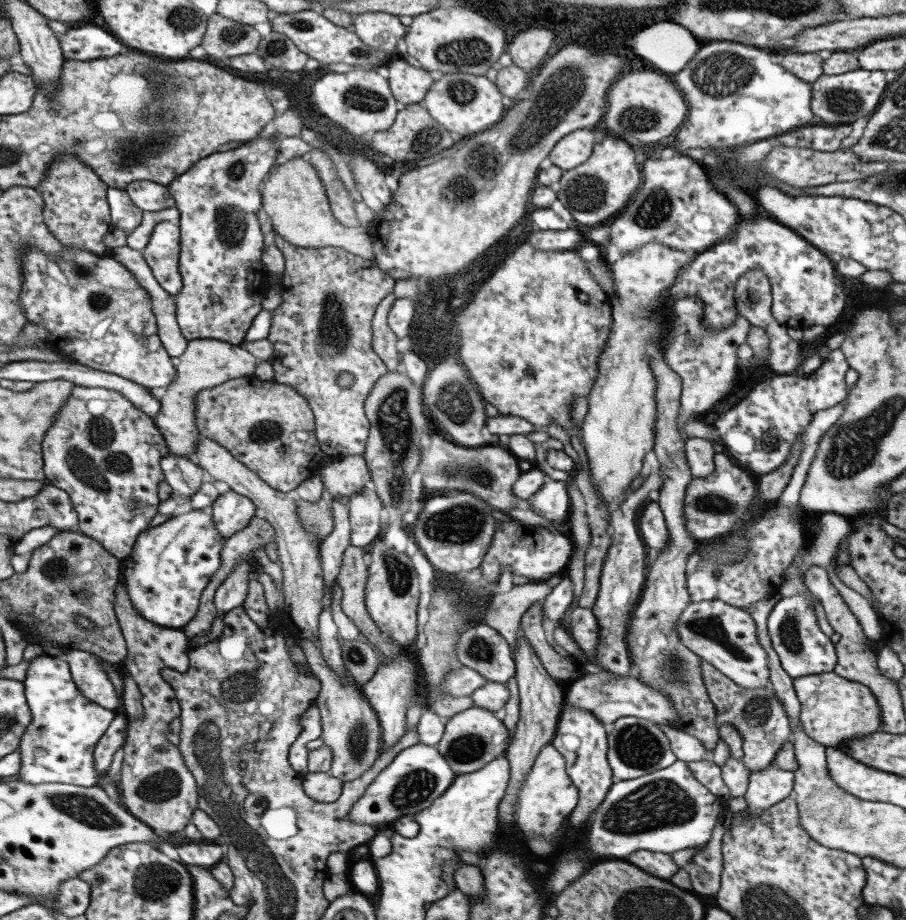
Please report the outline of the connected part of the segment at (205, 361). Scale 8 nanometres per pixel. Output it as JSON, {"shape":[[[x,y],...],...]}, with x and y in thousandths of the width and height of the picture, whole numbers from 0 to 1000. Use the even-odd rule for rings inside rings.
{"shape":[[[213,368],[205,371],[204,380],[192,389],[194,412],[185,417],[178,430],[174,449],[170,452],[171,463],[183,479],[184,492],[209,497],[220,476],[214,457],[214,433],[220,425],[235,422],[249,413],[277,408],[281,400],[281,389],[265,375],[235,368]]]}

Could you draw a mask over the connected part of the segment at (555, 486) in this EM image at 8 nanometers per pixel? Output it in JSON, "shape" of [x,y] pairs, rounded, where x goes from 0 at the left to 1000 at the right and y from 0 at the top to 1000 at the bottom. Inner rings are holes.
{"shape":[[[604,522],[596,533],[591,535],[591,538],[582,542],[583,552],[611,572],[617,571],[618,566],[627,559],[626,523],[610,524]]]}

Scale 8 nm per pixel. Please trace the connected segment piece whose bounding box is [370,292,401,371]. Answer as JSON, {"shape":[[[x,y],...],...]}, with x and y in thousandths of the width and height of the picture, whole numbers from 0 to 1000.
{"shape":[[[433,317],[425,324],[422,324],[421,328],[415,333],[408,352],[408,355],[411,357],[411,379],[421,390],[421,393],[424,393],[424,397],[429,403],[440,402],[443,398],[443,384],[438,382],[438,378],[436,377],[436,372],[439,366],[430,359],[426,349],[428,337],[432,335],[436,325]]]}

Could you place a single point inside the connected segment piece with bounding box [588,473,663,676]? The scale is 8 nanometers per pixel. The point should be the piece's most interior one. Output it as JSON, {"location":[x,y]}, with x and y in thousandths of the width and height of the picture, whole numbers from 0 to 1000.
{"location":[685,632]}

